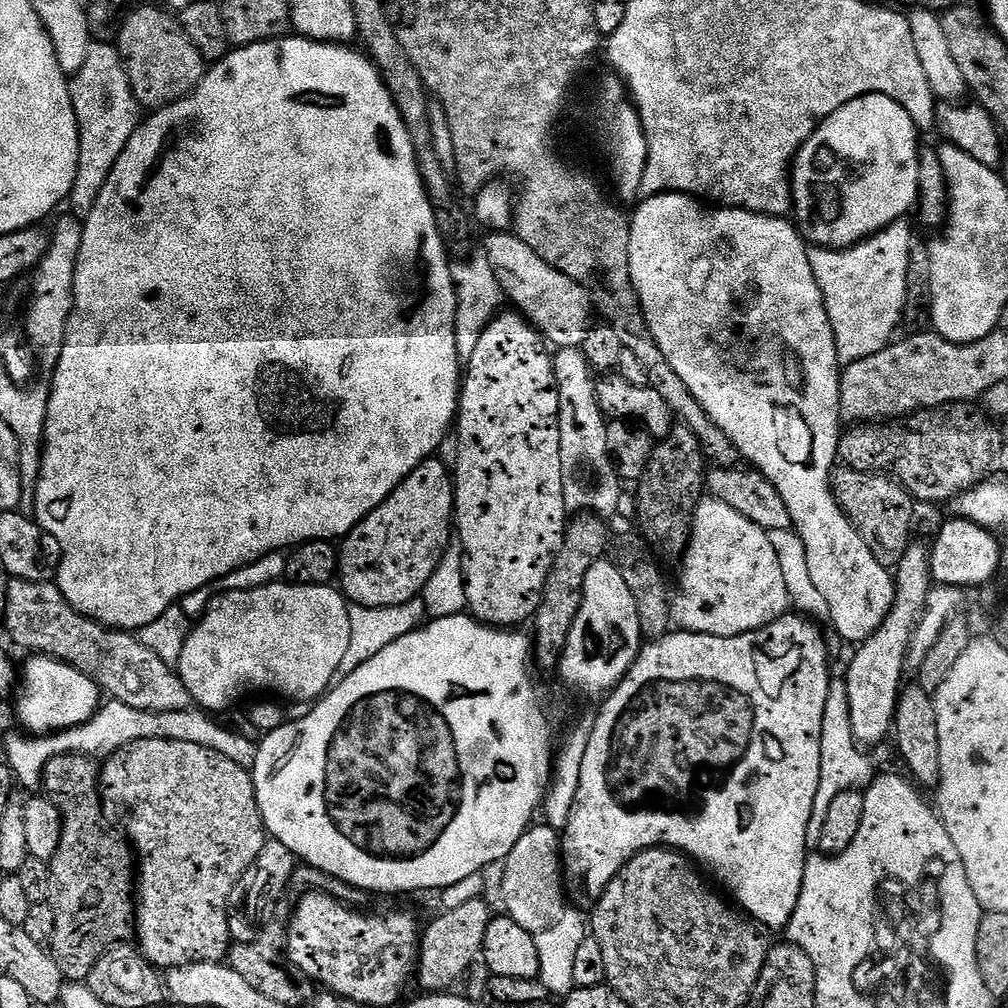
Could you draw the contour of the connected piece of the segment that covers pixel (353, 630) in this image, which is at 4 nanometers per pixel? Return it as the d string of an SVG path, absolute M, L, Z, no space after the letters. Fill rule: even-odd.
M449 543L444 549L444 557L438 562L434 574L430 574L430 582L426 582L422 599L417 598L410 602L402 602L398 606L362 606L352 604L348 609L350 614L350 643L346 655L334 670L333 685L343 682L358 670L365 662L370 662L374 654L382 654L390 642L398 642L398 638L406 638L406 634L415 632L425 623L424 608L431 619L446 618L447 616L461 615L467 609L466 590L464 589L464 549L459 543ZM424 600L424 604L423 601Z

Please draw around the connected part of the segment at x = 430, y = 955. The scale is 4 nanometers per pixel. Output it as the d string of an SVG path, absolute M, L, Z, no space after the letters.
M487 899L471 900L462 906L441 911L437 920L432 920L423 929L420 937L420 963L418 984L425 993L444 994L452 988L472 968L472 963L481 959L484 939L494 912L488 909Z

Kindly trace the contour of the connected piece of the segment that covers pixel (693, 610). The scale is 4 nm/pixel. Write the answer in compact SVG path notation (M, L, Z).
M701 499L682 563L680 589L671 597L671 623L677 629L730 638L764 628L789 611L785 579L768 533L726 502Z

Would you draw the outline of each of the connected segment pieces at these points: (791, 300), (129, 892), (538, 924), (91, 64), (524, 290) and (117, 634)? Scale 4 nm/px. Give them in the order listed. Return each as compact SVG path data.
M662 192L658 196L641 199L635 205L636 213L631 213L632 229L630 230L630 274L636 287L640 304L644 308L644 317L662 350L666 354L666 362L674 366L674 371L682 382L686 382L686 390L694 394L694 398L706 410L706 414L730 438L737 453L749 460L751 467L761 472L767 480L782 494L782 502L786 502L786 510L790 510L792 528L805 544L806 557L809 562L811 581L822 594L823 601L830 608L829 621L836 626L835 633L841 641L849 640L852 646L859 646L869 640L882 626L886 614L892 609L896 597L894 576L885 568L870 550L870 546L862 538L862 534L852 524L851 519L840 509L836 495L832 492L832 473L838 464L840 454L840 437L842 435L842 417L840 415L840 374L842 365L836 353L834 330L830 326L830 318L826 314L826 306L822 298L822 290L814 278L814 270L810 270L808 257L809 245L800 234L791 219L778 216L767 216L757 212L747 212L741 208L717 207L716 212L704 212L705 205L695 196L683 192Z
M62 754L54 758L44 771L43 791L62 813L62 835L58 850L50 861L50 898L48 904L54 910L54 938L50 954L58 962L62 974L69 981L84 982L94 966L111 948L128 942L134 936L133 920L136 915L138 891L138 860L127 839L111 836L100 825L100 796L102 800L101 765L93 757L82 754Z
M540 822L518 838L514 850L503 861L504 881L500 888L504 891L503 911L522 930L530 933L552 928L558 918L566 915L566 885L562 867L562 836L555 828Z
M109 41L92 42L85 65L71 79L70 87L75 117L78 118L80 146L78 173L68 204L71 213L83 218L94 208L114 163L139 128L142 109L133 94L120 51Z
M496 230L488 234L482 249L488 255L505 297L517 304L513 305L549 345L553 344L553 349L580 348L583 345L586 334L594 326L594 305L582 285L538 258L538 254L534 254L534 250L511 231Z
M12 580L6 594L6 610L2 613L4 628L8 636L20 648L25 648L28 654L39 654L60 660L64 664L73 664L82 674L86 674L100 688L101 693L107 694L113 700L120 700L126 706L134 706L134 710L147 712L177 712L193 707L194 701L190 690L182 682L179 671L173 665L162 662L154 650L146 650L142 646L139 635L119 628L107 628L89 616L83 616L62 594L55 584L42 582L26 582Z

